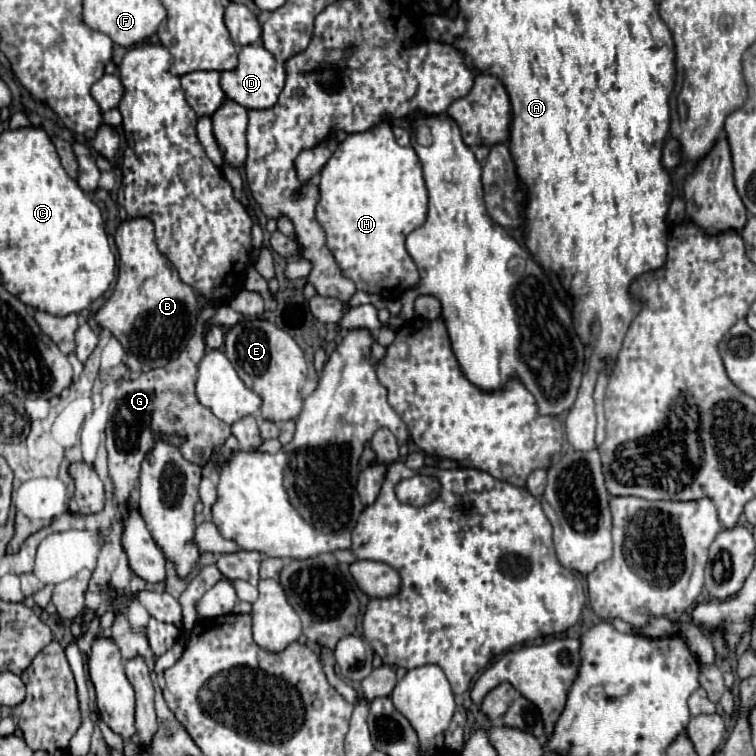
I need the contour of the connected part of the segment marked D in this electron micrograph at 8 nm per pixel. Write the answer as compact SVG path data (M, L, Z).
M261 39L249 46L243 46L243 50L239 52L239 64L235 70L221 72L221 88L225 90L227 98L241 104L247 110L275 106L283 86L285 86L285 68L275 60L273 54L267 52Z

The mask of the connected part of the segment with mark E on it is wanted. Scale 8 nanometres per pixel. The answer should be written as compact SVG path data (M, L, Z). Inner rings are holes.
M243 320L225 336L225 354L239 378L261 400L261 416L275 424L293 420L303 406L303 384L307 378L307 364L297 342L281 328L267 320Z

